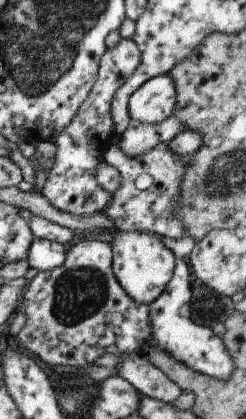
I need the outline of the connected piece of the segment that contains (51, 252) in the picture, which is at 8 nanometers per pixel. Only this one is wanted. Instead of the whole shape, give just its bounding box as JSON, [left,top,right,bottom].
[26,238,66,271]

